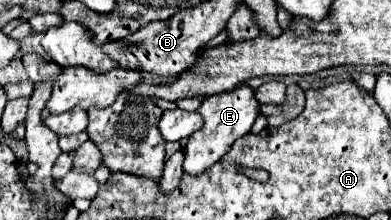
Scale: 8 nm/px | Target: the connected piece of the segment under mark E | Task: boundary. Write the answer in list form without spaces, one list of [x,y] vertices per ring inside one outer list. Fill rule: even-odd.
[[[240,86],[232,92],[204,98],[204,102],[198,108],[198,114],[202,116],[204,124],[198,132],[194,132],[188,138],[188,144],[184,148],[184,172],[192,174],[192,176],[206,172],[212,164],[216,164],[232,148],[232,142],[236,142],[236,138],[250,132],[256,116],[260,114],[260,104],[254,98],[252,88]]]

